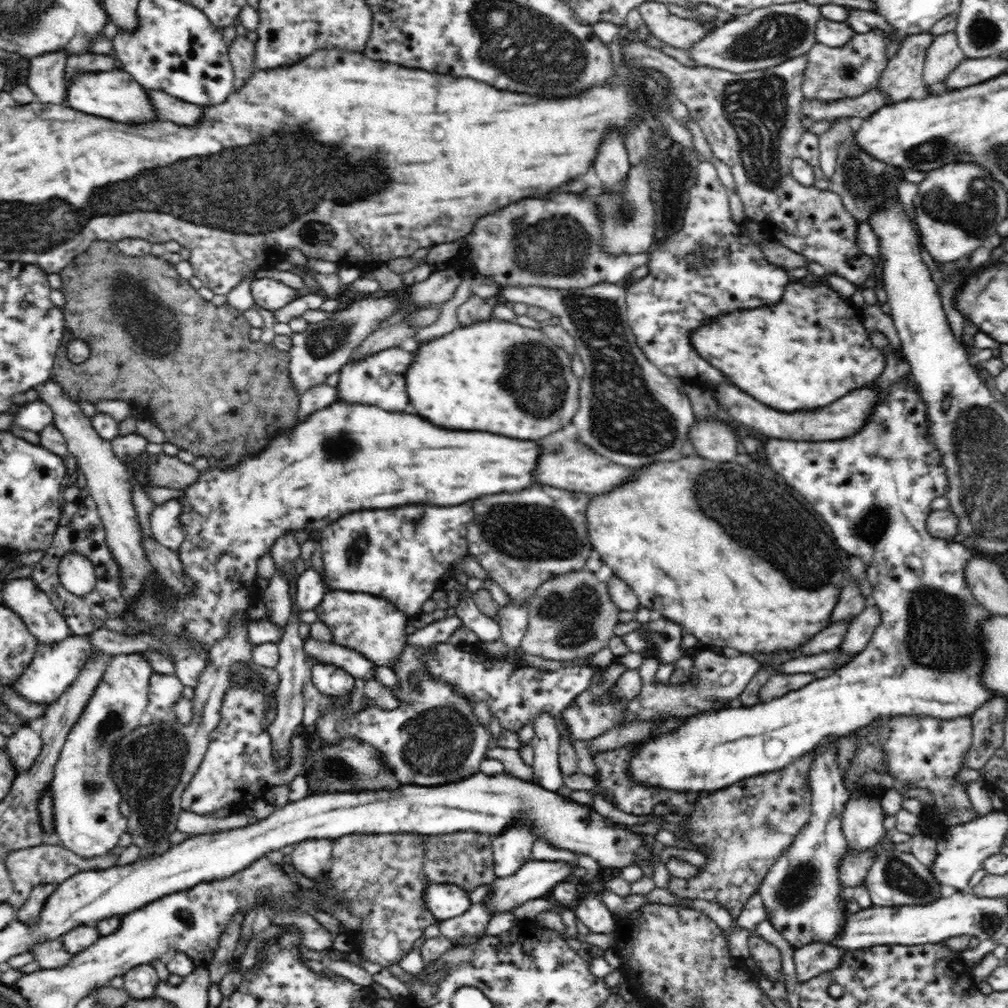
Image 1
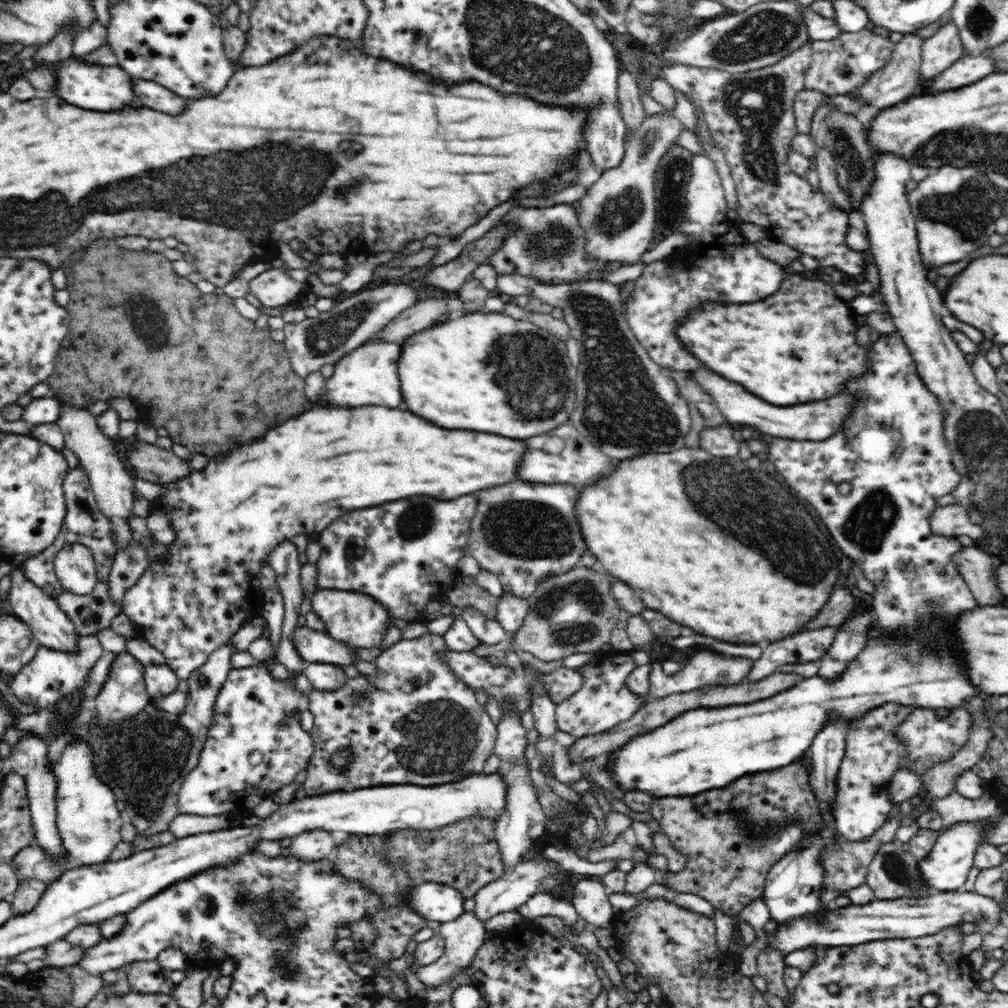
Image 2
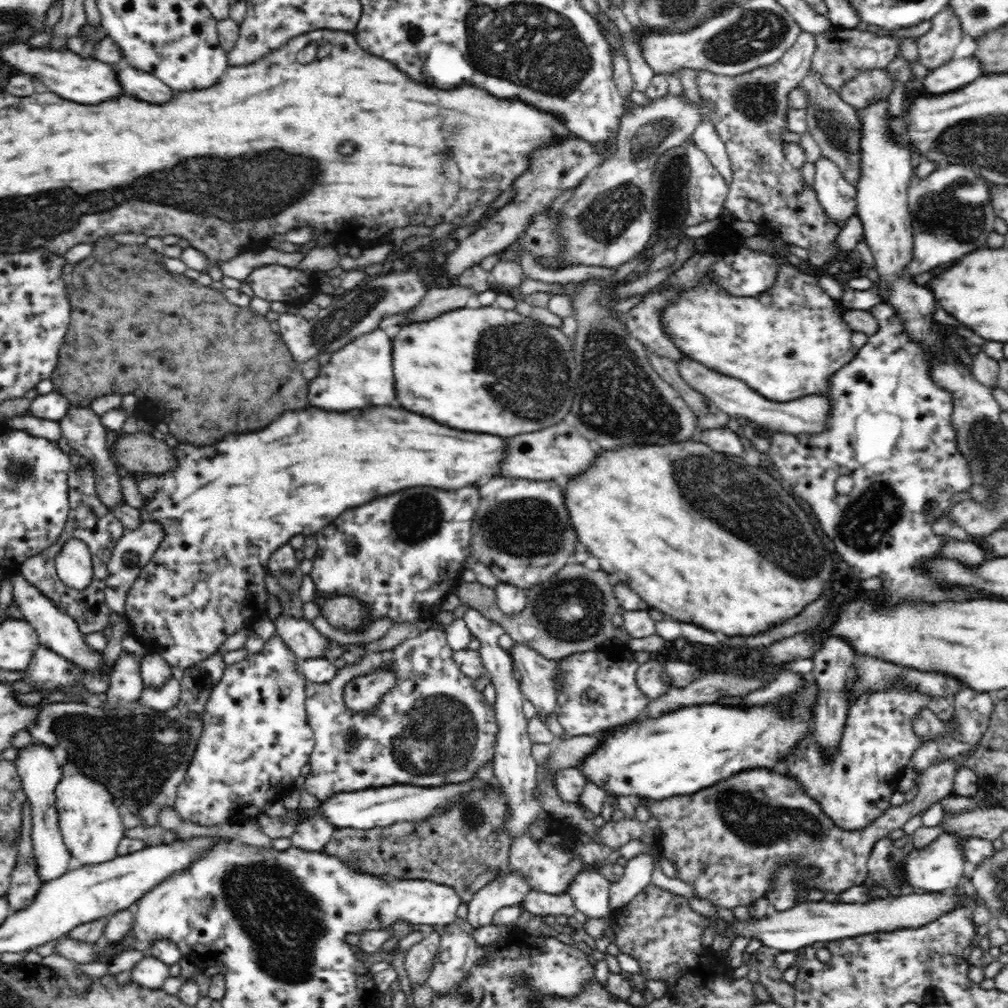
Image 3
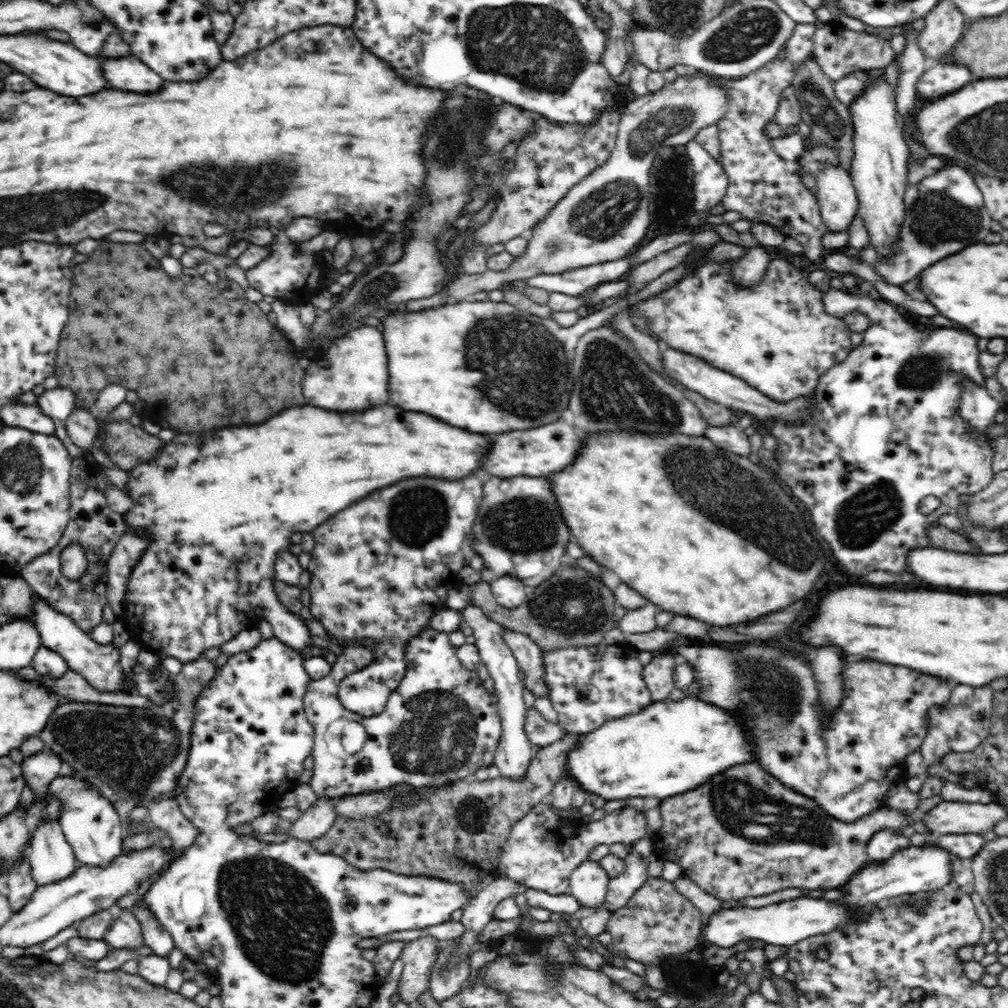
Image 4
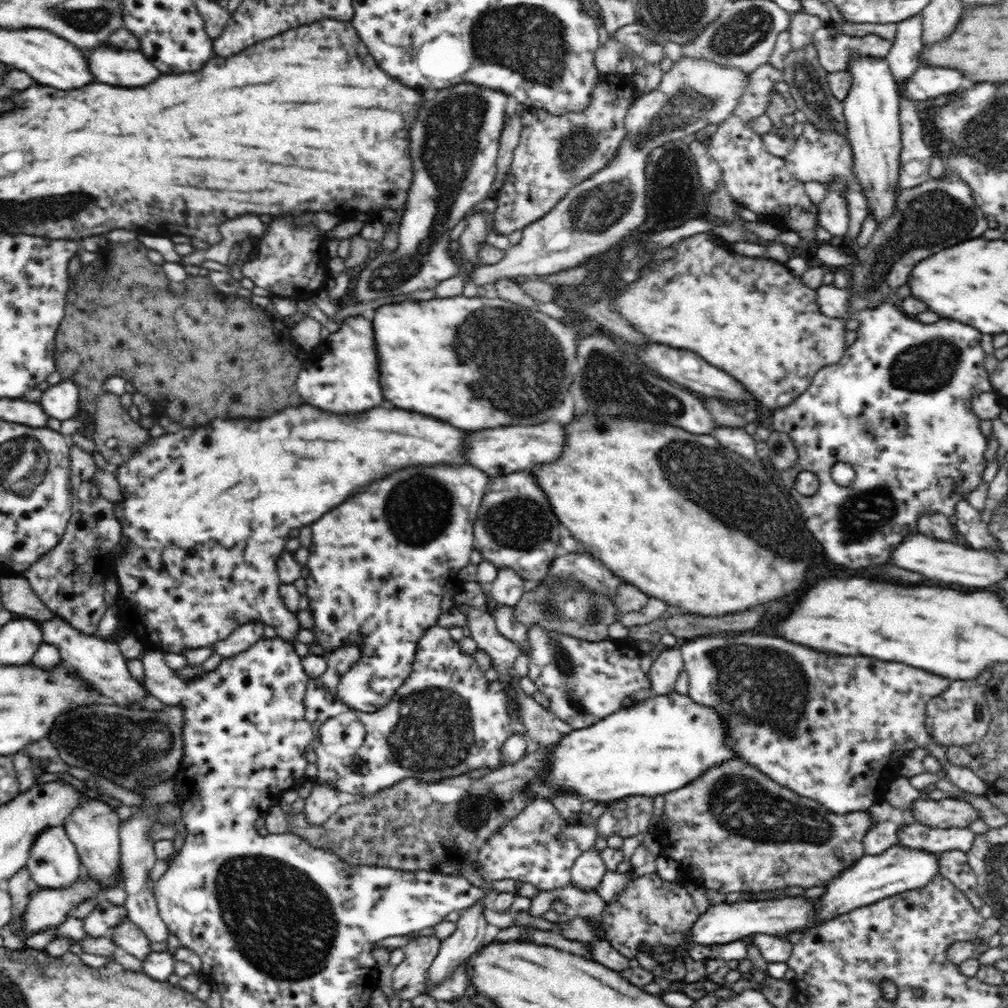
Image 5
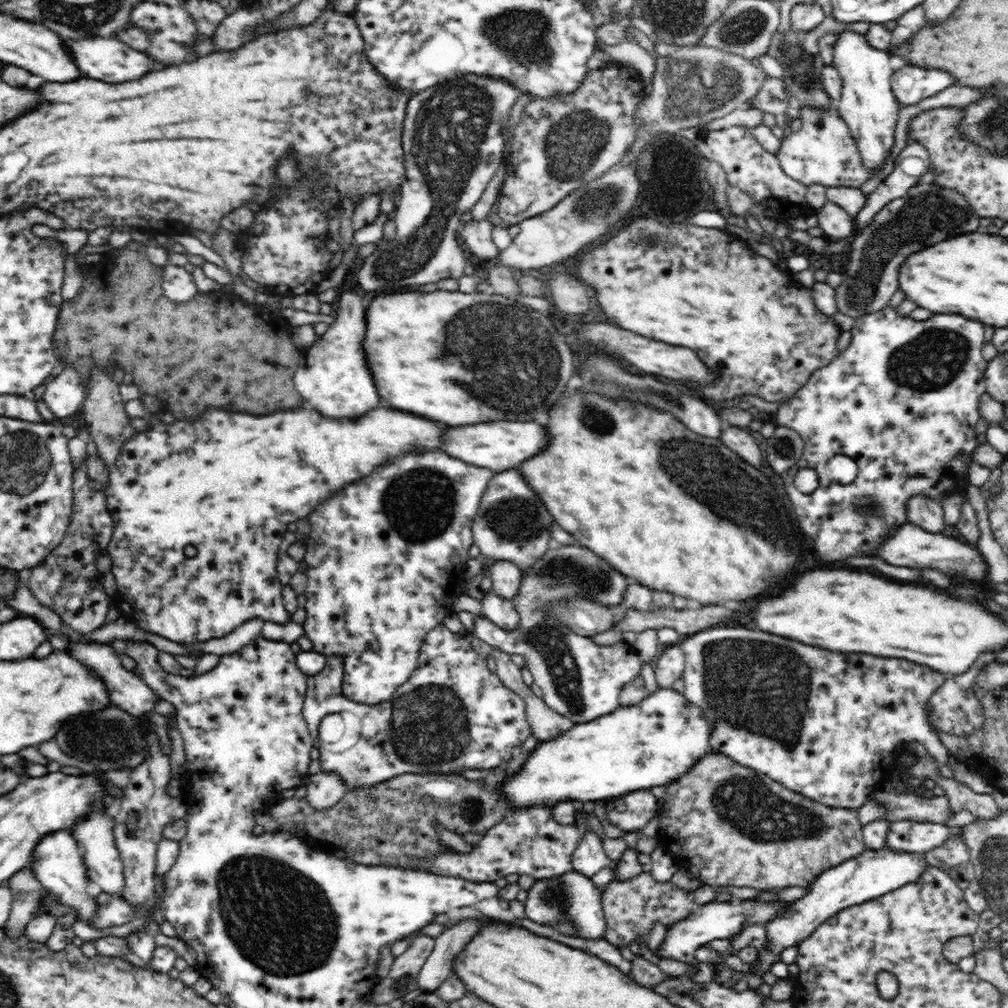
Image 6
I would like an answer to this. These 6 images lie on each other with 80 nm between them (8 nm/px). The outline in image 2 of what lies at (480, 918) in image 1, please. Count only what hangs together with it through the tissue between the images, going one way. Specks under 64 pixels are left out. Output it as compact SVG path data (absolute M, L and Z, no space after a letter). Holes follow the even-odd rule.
M474 911L466 912L459 918L456 918L456 920L438 924L436 929L444 939L444 954L442 954L436 962L432 962L432 964L416 970L416 975L420 982L423 982L426 987L432 988L442 986L441 984L454 978L457 972L460 972L464 967L472 964L478 949L488 936L485 922L481 922Z

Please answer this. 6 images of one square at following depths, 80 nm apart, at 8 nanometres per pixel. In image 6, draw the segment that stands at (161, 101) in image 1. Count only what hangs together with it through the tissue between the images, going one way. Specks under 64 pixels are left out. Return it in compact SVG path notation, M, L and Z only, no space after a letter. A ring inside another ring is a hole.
M114 36L102 38L88 38L83 40L64 39L66 49L72 53L76 67L82 71L82 76L103 80L104 82L116 84L142 78L144 74L155 70L154 60L146 52L134 50L131 46L124 44Z

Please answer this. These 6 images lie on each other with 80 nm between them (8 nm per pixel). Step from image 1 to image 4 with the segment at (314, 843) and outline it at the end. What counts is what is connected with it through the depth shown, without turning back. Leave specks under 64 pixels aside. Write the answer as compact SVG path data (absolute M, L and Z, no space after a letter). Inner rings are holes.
M318 796L318 800L286 830L292 838L302 842L314 842L330 830L337 814L334 812L336 800L329 796Z

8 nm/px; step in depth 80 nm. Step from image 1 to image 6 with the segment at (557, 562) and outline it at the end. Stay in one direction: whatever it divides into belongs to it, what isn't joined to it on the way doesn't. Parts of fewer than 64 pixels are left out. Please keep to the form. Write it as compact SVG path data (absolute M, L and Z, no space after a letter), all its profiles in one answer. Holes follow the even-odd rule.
M510 469L490 479L472 522L473 542L487 558L513 562L522 572L526 572L553 543L550 531L552 523L555 523L555 519L522 473Z

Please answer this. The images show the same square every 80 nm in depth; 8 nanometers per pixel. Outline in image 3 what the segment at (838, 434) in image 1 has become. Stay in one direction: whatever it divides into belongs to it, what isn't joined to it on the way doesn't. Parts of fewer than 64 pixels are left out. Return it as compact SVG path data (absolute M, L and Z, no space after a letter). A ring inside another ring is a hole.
M682 356L676 363L676 369L683 380L698 393L706 396L721 412L738 421L750 422L756 428L765 428L771 432L784 432L799 436L800 434L818 435L824 432L829 413L832 411L830 400L822 395L808 395L788 403L776 403L750 389L742 380L722 375L706 368L697 360Z

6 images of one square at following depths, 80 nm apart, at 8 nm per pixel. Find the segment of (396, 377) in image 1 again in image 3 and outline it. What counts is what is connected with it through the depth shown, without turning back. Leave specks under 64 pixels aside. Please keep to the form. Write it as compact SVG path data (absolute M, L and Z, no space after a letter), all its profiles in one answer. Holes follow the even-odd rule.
M377 328L376 332L362 334L350 344L344 344L344 348L330 354L327 365L320 366L319 376L309 384L309 405L320 409L347 412L348 410L360 410L364 406L394 406L398 408L392 368L392 339L386 335L386 331Z

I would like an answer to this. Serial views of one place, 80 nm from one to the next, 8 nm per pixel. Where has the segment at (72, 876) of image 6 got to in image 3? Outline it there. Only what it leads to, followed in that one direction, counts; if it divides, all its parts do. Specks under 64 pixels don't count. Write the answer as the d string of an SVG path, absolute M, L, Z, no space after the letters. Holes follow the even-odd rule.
M34 742L32 746L17 750L17 757L13 761L21 778L21 784L27 801L31 806L33 857L36 861L36 870L43 883L56 880L70 870L70 851L64 844L63 836L59 827L59 814L56 812L54 790L60 782L62 765L60 765L52 748Z

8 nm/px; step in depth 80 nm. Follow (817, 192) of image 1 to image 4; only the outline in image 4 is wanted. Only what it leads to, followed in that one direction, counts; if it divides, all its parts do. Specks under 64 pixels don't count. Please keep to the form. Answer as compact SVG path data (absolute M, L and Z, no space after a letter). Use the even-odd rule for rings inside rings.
M797 24L785 46L785 58L774 59L746 76L723 82L728 99L727 111L719 120L718 139L728 188L722 202L727 211L739 212L751 222L770 224L785 237L790 236L802 244L806 258L819 262L827 253L822 246L822 234L829 230L820 214L816 195L806 188L799 168L793 161L778 156L766 134L766 124L775 122L780 94L792 85L798 66L812 55L813 37L819 24Z

